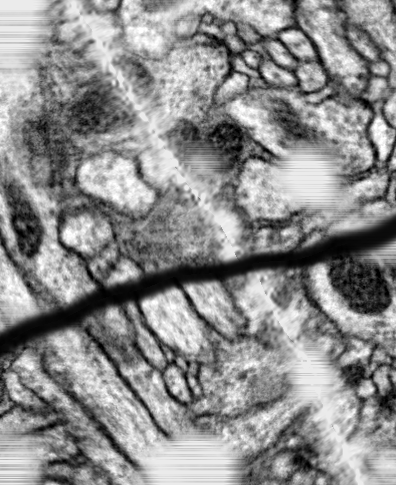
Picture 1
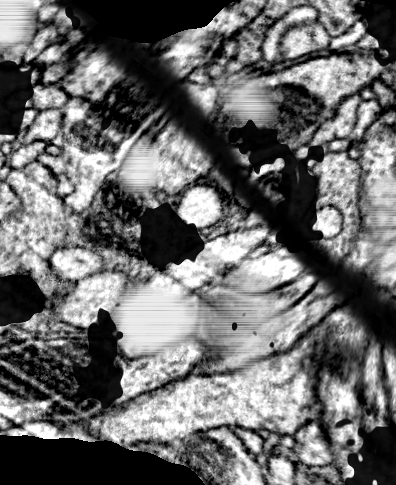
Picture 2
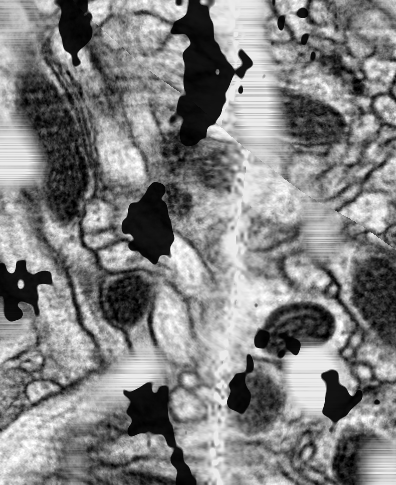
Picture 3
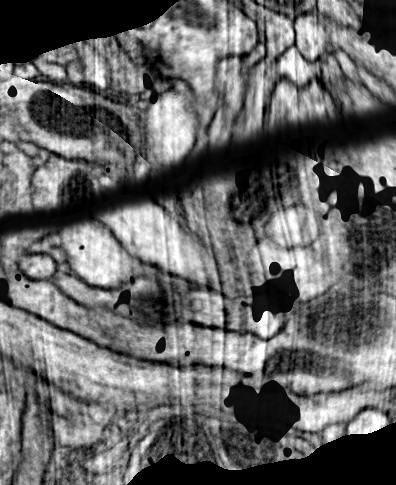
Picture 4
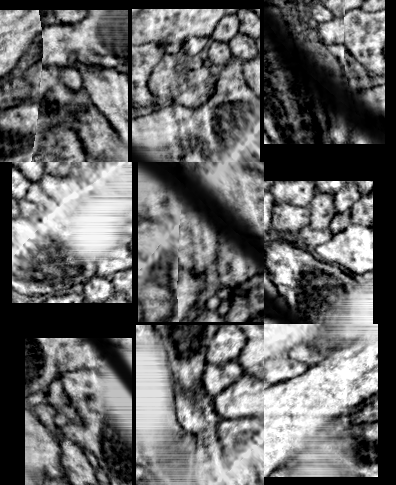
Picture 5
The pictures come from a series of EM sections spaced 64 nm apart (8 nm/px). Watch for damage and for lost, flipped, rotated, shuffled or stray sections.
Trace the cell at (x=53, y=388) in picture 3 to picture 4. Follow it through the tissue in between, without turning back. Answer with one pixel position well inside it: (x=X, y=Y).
(x=73, y=433)

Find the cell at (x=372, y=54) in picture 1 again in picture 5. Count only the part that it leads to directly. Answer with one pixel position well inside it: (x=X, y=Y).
(x=61, y=162)

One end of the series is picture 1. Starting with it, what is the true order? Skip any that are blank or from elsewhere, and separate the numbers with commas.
1, 4, 2, 3, 5

